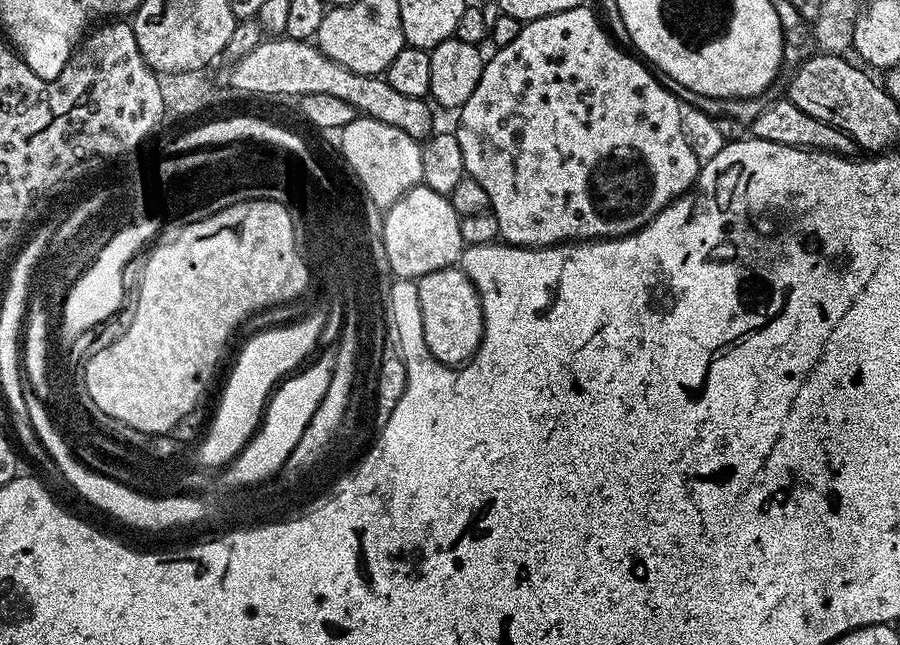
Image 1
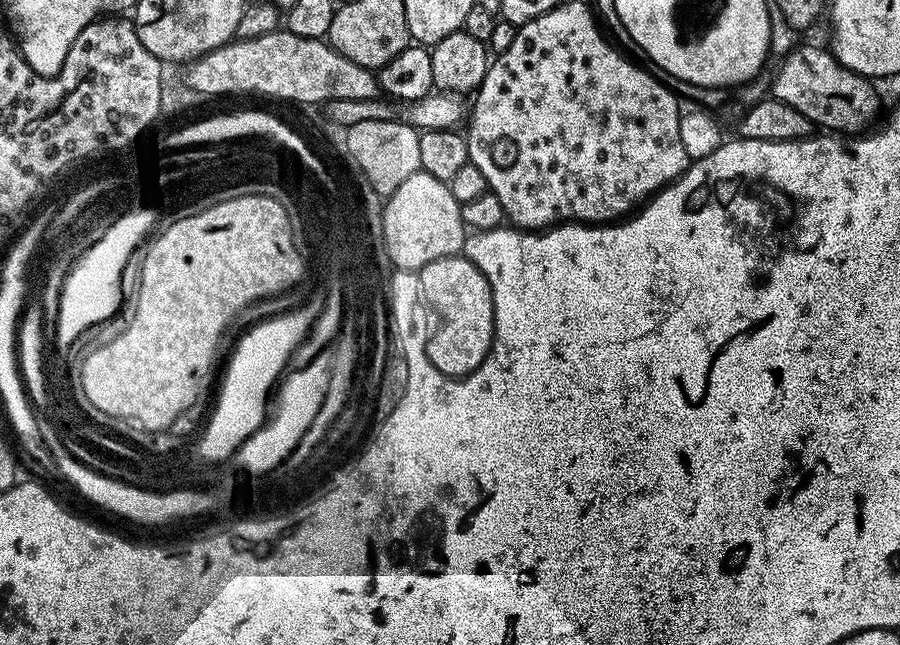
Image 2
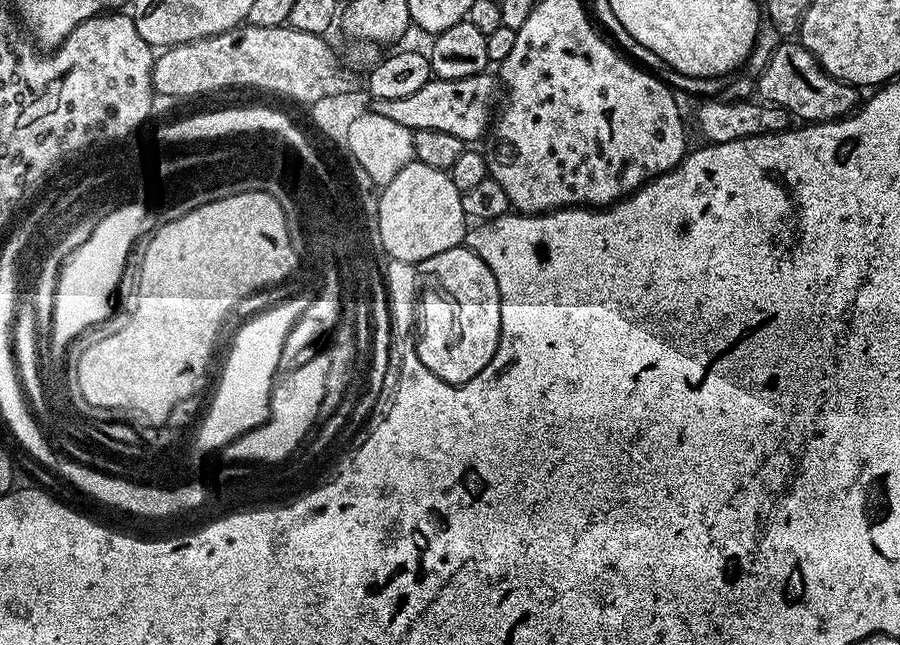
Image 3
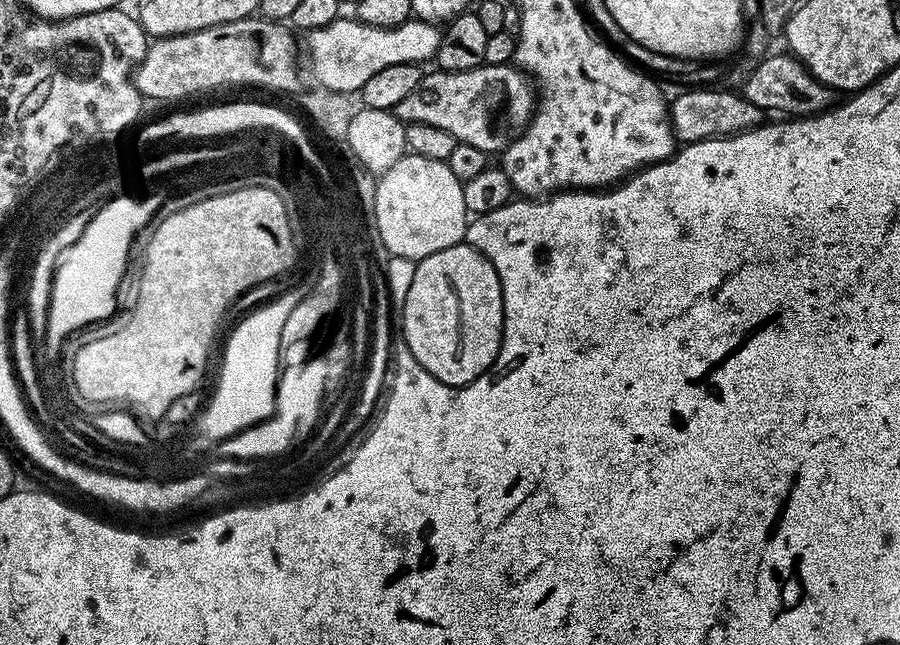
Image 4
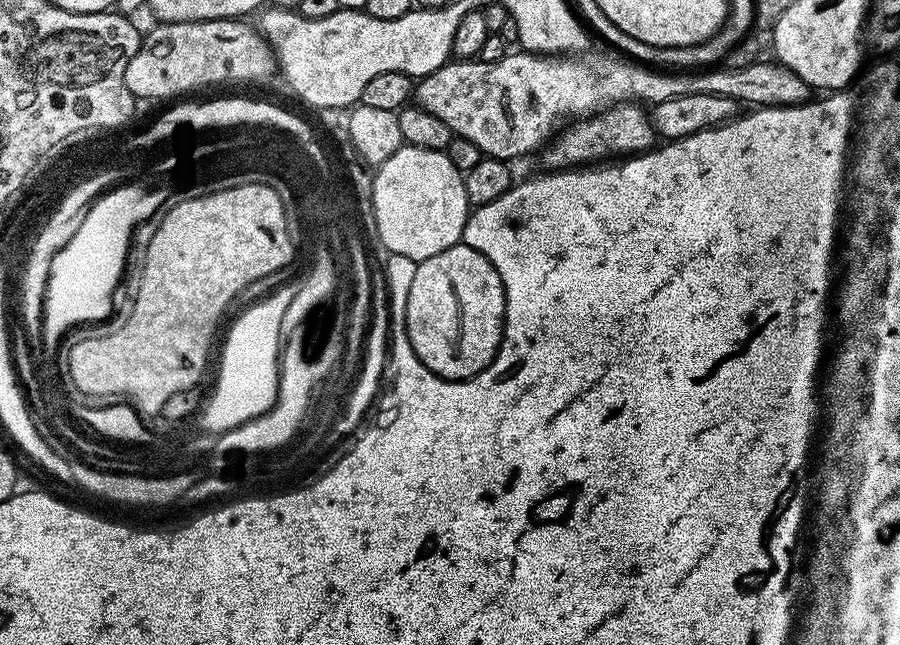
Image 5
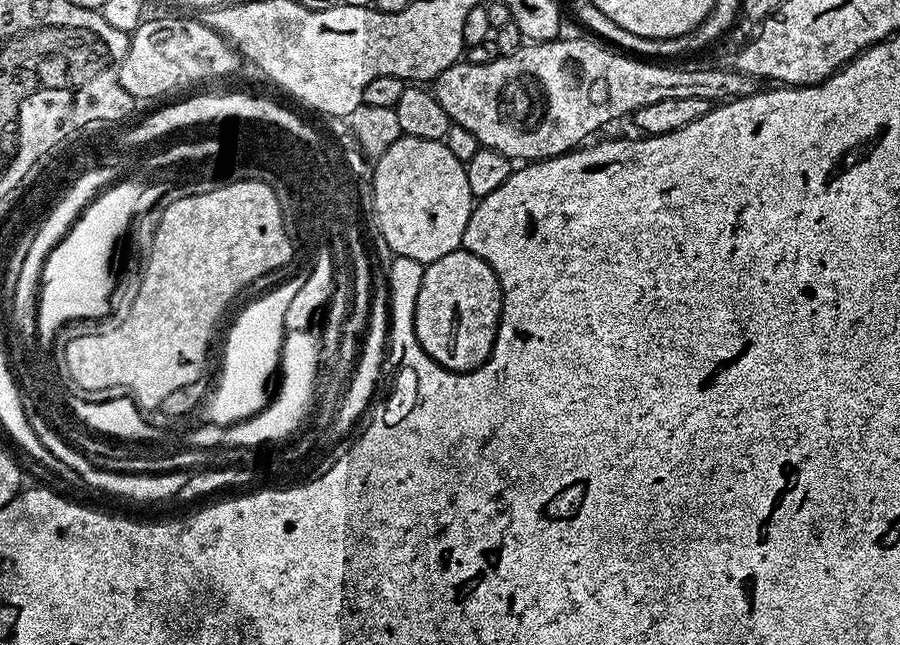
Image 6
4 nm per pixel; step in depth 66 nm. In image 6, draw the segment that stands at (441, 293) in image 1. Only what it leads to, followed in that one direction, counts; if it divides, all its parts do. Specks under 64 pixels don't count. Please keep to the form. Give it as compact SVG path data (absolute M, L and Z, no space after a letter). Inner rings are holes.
M463 248L444 254L431 266L436 274L444 272L450 300L457 301L458 310L463 316L461 334L457 339L454 354L446 357L438 356L435 360L452 372L472 372L492 356L494 342L497 340L497 328L500 325L503 300L501 284L488 262Z

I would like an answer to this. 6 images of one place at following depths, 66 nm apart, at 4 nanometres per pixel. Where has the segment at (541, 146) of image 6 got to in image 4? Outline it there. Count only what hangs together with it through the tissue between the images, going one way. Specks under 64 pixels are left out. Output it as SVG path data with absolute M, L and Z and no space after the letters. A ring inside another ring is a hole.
M784 50L777 56L769 54L764 57L763 62L744 80L742 94L747 100L754 102L754 106L764 109L765 113L772 114L772 111L776 111L780 112L776 114L787 114L792 118L827 112L834 104L833 89L818 82L818 78L814 78L814 74L806 70L802 61ZM482 63L474 70L446 72L425 71L420 84L394 109L405 124L438 126L454 134L457 142L478 146L489 154L503 153L504 149L528 126L534 111L534 84L512 64L494 66Z

